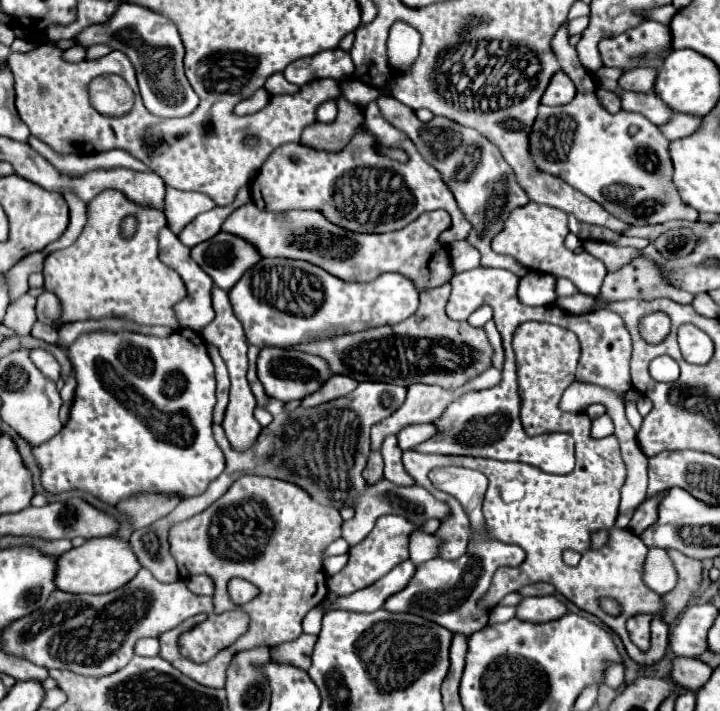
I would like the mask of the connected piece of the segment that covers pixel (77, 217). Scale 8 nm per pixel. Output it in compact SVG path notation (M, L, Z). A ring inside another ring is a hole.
M66 192L64 198L66 198L66 202L68 202L68 206L70 206L70 224L68 224L68 230L64 232L62 238L58 238L56 242L48 244L48 246L42 250L44 256L48 256L48 254L54 252L54 250L72 246L72 244L78 240L78 236L82 234L84 226L86 226L86 220L88 220L88 218L86 218L86 204L84 204L84 200L80 200L74 192Z

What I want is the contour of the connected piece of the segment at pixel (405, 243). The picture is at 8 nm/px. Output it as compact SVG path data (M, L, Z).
M250 202L248 206L242 206L240 210L236 210L236 214L230 214L226 218L222 230L250 242L258 250L260 256L284 256L284 258L306 260L306 262L312 262L312 264L324 268L326 272L334 274L336 278L340 278L344 282L372 282L374 278L378 278L384 272L396 272L396 274L402 274L404 278L408 278L416 286L416 290L422 292L422 290L428 290L428 288L448 284L454 276L450 248L444 242L440 242L440 234L444 230L448 230L448 226L450 226L450 216L446 214L446 210L436 210L436 212L422 214L420 218L416 218L412 224L408 224L406 228L402 228L398 232L360 234L360 232L350 232L346 228L334 226L330 220L326 220L324 214L320 214L316 210L266 212L266 210L258 210Z

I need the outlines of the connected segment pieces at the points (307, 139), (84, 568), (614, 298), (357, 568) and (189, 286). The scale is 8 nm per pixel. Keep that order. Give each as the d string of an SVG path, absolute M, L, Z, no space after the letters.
M344 96L338 98L338 118L332 124L312 124L302 134L302 144L326 150L326 152L338 152L342 150L354 134L364 126L364 110L352 102L348 102Z
M102 536L90 538L80 548L72 548L60 556L60 566L56 572L58 590L70 594L104 594L128 584L136 572L140 570L140 562L132 552L130 544L118 536Z
M634 260L632 264L624 266L620 272L606 274L598 300L606 302L620 302L620 300L656 300L656 298L670 298L678 304L690 304L692 294L682 292L670 286L658 268L648 260Z
M380 516L374 530L362 542L358 542L356 546L350 548L348 564L338 574L328 578L328 590L338 596L348 596L348 594L354 594L356 590L368 588L370 584L380 580L384 574L388 574L394 566L408 560L408 542L410 542L412 532L422 530L426 534L434 534L438 530L438 526L440 526L440 520L428 520L422 526L416 526L414 522L406 520L404 516Z
M198 268L198 272L190 274L186 280L186 298L174 306L176 316L184 328L190 330L202 330L208 322L214 318L212 308L212 278L204 274L204 270Z

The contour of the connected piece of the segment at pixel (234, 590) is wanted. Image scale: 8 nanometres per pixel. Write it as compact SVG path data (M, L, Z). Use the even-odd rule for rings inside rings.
M232 578L232 582L228 584L228 592L230 592L232 602L236 602L236 604L242 604L242 602L250 600L252 596L256 596L256 588L242 578L238 578L238 580Z

